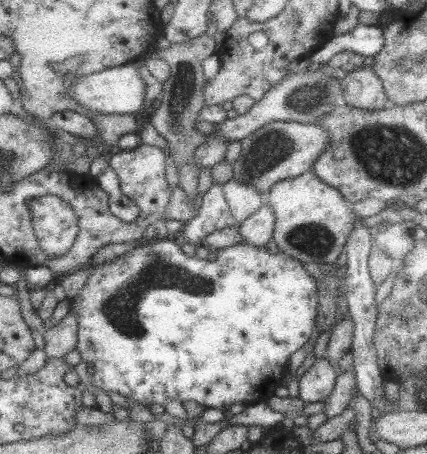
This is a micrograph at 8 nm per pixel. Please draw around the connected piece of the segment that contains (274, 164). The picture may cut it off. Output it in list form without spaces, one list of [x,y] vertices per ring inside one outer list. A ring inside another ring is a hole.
[[[274,120],[251,132],[241,141],[241,152],[231,170],[231,179],[246,182],[265,195],[278,181],[296,178],[311,169],[321,151],[329,145],[329,134],[319,125]]]

